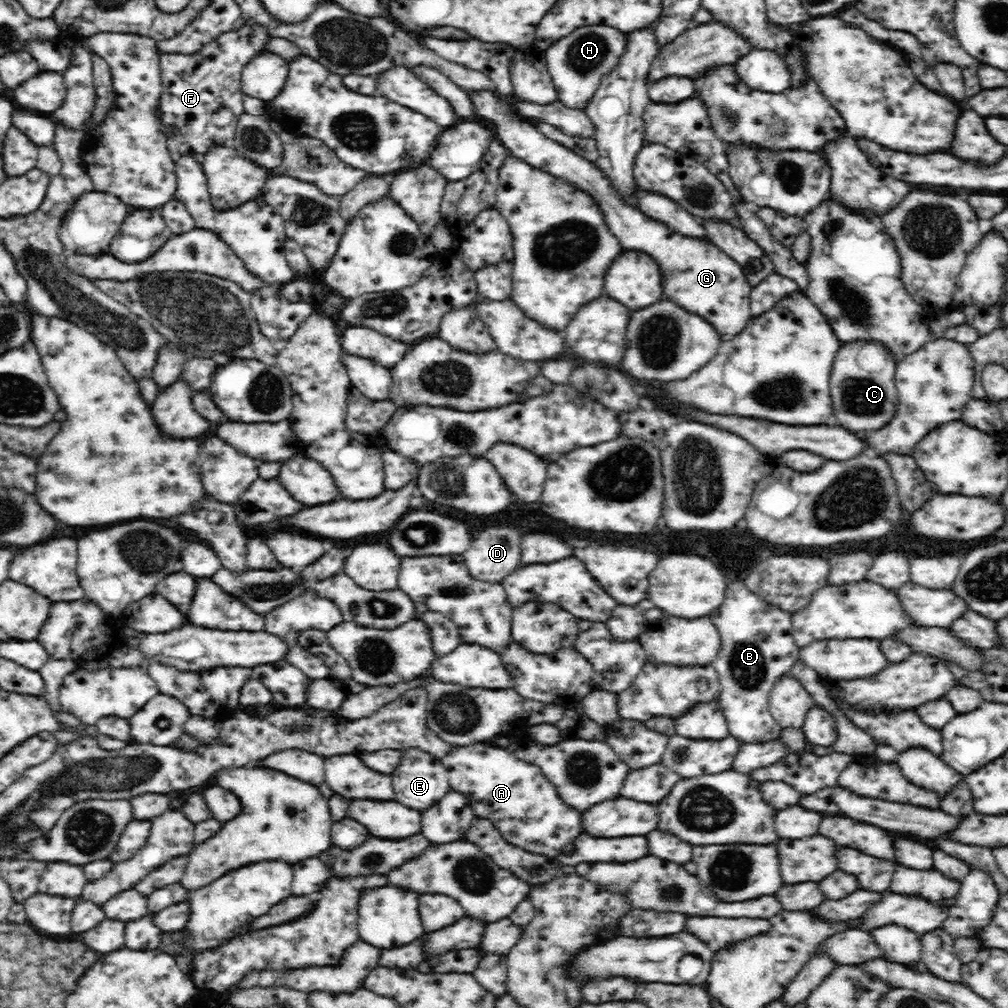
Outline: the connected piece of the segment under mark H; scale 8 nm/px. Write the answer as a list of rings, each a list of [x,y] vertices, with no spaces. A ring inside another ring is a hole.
[[[606,25],[581,26],[564,38],[556,40],[545,52],[546,64],[558,91],[559,101],[571,109],[583,109],[598,85],[625,54],[628,35]]]

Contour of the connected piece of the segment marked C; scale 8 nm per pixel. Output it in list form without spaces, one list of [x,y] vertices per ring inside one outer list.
[[[849,342],[837,352],[829,378],[831,399],[834,398],[834,416],[852,432],[880,430],[891,421],[898,404],[895,384],[897,361],[888,347],[877,342]]]

